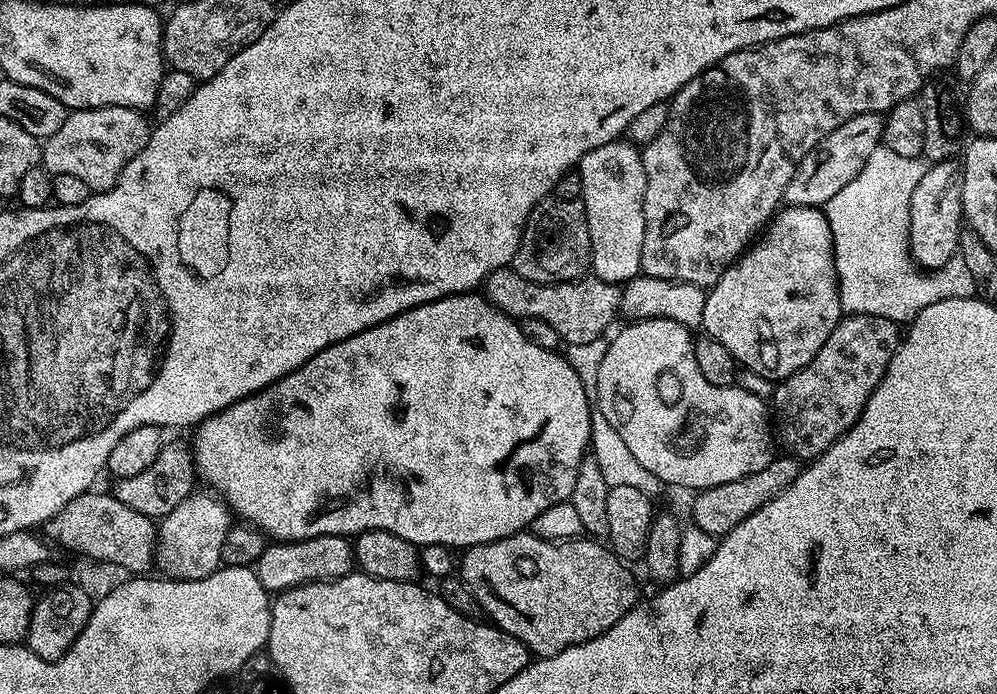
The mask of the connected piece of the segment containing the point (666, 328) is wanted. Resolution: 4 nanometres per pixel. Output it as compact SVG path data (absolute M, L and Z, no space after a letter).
M666 318L633 320L623 326L625 328L609 342L608 349L605 350L604 357L601 358L600 365L596 368L594 404L598 411L606 414L606 422L610 422L610 426L614 426L614 430L618 430L619 436L622 437L622 442L626 442L630 454L634 454L634 458L638 458L638 462L642 462L642 466L646 466L646 470L650 470L650 474L658 477L661 485L677 484L680 488L692 488L691 490L722 486L726 482L735 482L737 478L746 478L746 474L754 474L754 470L762 470L762 466L766 466L774 459L774 451L772 452L774 428L770 423L769 405L765 401L764 405L754 393L747 392L746 389L740 388L741 386L723 388L706 382L702 370L698 370L694 336L689 328Z

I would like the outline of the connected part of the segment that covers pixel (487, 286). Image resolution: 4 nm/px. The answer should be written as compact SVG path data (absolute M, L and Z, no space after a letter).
M511 267L491 272L482 285L482 292L495 308L502 310L517 321L541 320L554 326L554 330L558 330L561 341L565 345L594 343L611 326L612 319L617 319L620 309L620 288L605 280L581 278L570 280L566 284L535 284L513 272Z

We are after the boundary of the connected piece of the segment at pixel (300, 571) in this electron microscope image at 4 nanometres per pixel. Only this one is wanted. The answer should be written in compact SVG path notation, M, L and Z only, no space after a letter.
M319 536L305 540L272 542L265 547L254 565L258 582L269 594L279 594L299 584L313 584L319 580L337 580L354 568L353 541L346 536Z

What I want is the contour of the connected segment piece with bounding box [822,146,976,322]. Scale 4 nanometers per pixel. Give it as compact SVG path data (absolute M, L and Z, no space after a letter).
M883 146L858 170L852 182L846 182L822 211L830 226L832 253L836 259L836 281L840 287L840 306L845 313L854 316L881 316L897 322L911 322L926 306L942 302L946 298L966 298L976 292L976 283L970 274L970 266L962 262L959 254L952 256L941 268L921 270L908 248L910 230L910 194L918 186L922 174L926 174L929 161L914 156L894 154Z

